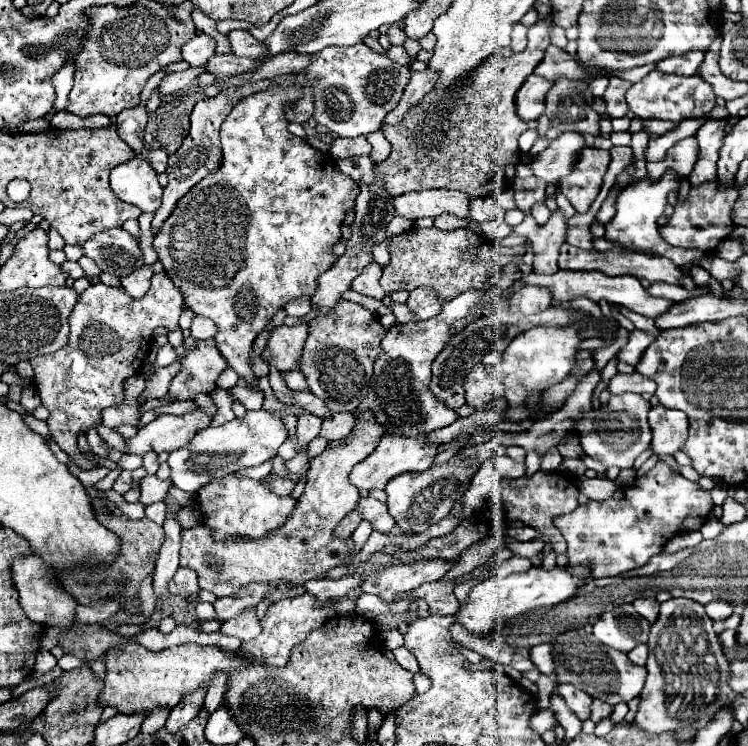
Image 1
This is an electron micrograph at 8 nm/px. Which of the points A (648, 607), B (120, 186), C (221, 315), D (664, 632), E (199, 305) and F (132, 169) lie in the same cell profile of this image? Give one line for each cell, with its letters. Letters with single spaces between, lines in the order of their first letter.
A
B F
C E
D

